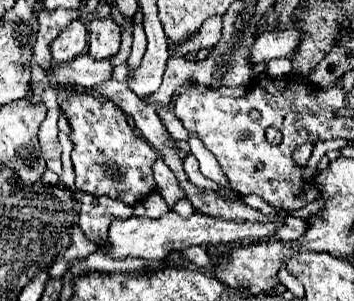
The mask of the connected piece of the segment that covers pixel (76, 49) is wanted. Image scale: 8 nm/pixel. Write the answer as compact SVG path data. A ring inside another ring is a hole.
M73 20L61 34L53 40L51 44L51 54L55 62L69 62L83 54L87 48L87 28L79 22Z

